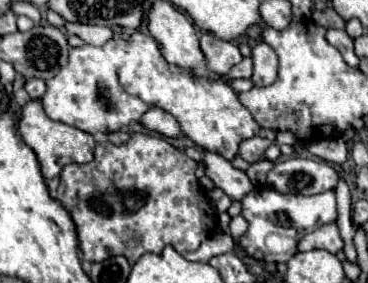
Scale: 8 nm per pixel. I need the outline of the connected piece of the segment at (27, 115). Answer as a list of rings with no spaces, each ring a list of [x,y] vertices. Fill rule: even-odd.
[[[31,100],[23,106],[21,112],[21,122],[19,122],[19,132],[25,140],[25,144],[37,154],[41,162],[41,172],[45,178],[55,178],[67,164],[85,164],[93,160],[93,150],[95,150],[95,140],[89,132],[83,132],[75,126],[55,122],[51,120],[41,106],[41,100]]]

